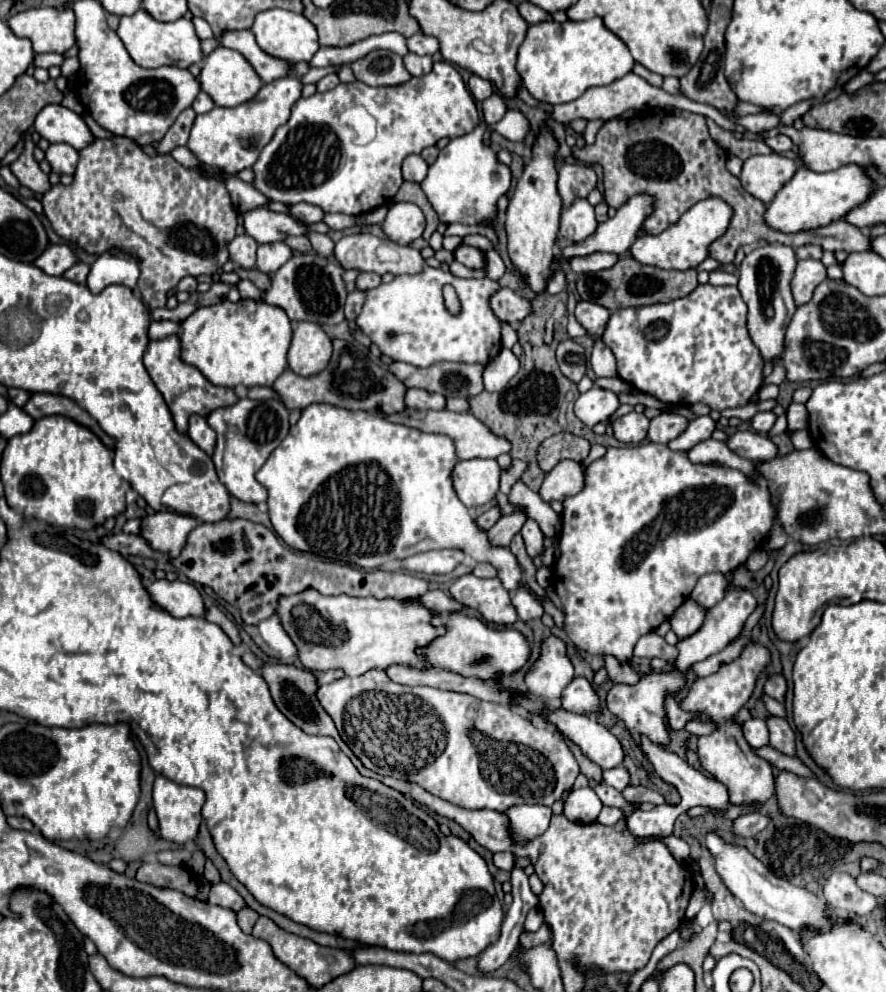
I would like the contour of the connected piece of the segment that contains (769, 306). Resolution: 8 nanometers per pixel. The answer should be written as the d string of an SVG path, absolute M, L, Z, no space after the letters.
M786 245L758 247L750 251L740 265L738 289L742 293L742 299L748 305L748 331L766 361L782 353L786 325L790 323L796 311L794 299L790 293L790 279L794 275L794 267L796 267L794 249Z

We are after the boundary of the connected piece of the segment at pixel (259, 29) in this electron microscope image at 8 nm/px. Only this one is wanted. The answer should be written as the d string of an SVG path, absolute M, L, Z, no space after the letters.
M284 9L262 11L254 21L252 33L256 35L256 41L264 51L268 51L270 55L274 55L278 59L288 59L290 63L310 61L314 57L314 53L320 49L316 27L304 15L284 11Z

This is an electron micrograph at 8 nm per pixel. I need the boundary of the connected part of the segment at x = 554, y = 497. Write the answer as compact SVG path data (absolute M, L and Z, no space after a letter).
M566 459L564 463L558 463L550 473L546 473L542 485L540 485L540 497L542 501L564 501L566 497L576 495L584 487L584 469L580 463L572 463Z

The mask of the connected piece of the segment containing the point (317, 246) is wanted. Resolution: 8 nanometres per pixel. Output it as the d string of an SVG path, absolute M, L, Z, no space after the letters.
M308 231L306 233L308 241L312 243L312 249L322 255L322 257L330 257L332 255L332 241L328 239L328 235L322 235L322 233L316 233L316 231Z

